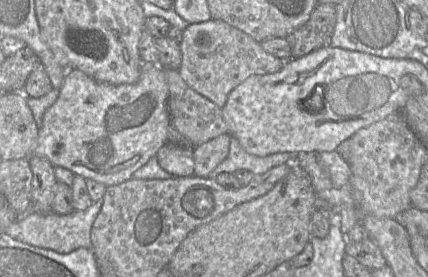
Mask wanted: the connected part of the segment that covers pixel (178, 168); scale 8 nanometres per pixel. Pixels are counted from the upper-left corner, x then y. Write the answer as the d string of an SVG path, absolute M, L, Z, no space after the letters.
M172 143L164 144L156 153L162 169L175 177L194 175L193 150L195 146L182 147Z

